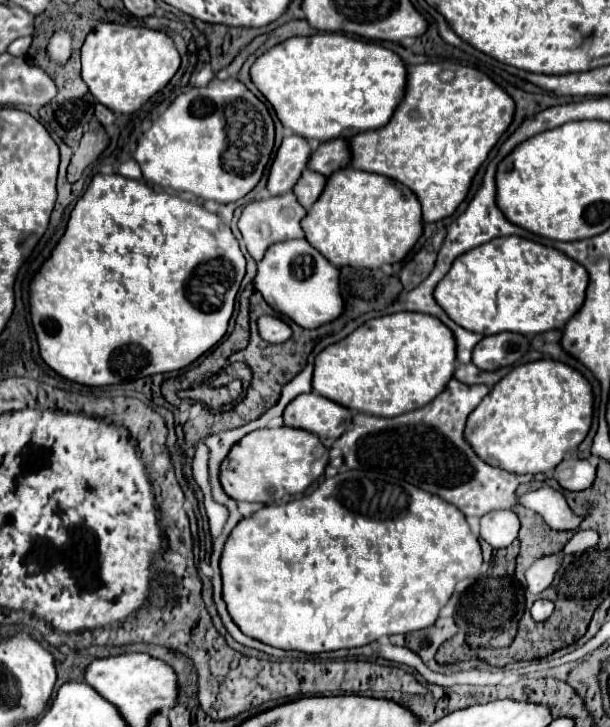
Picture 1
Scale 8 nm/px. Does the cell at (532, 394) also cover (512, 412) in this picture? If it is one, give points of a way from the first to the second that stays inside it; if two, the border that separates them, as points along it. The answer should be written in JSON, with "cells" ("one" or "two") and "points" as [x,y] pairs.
{"cells":"one","points":[[515,395]]}

